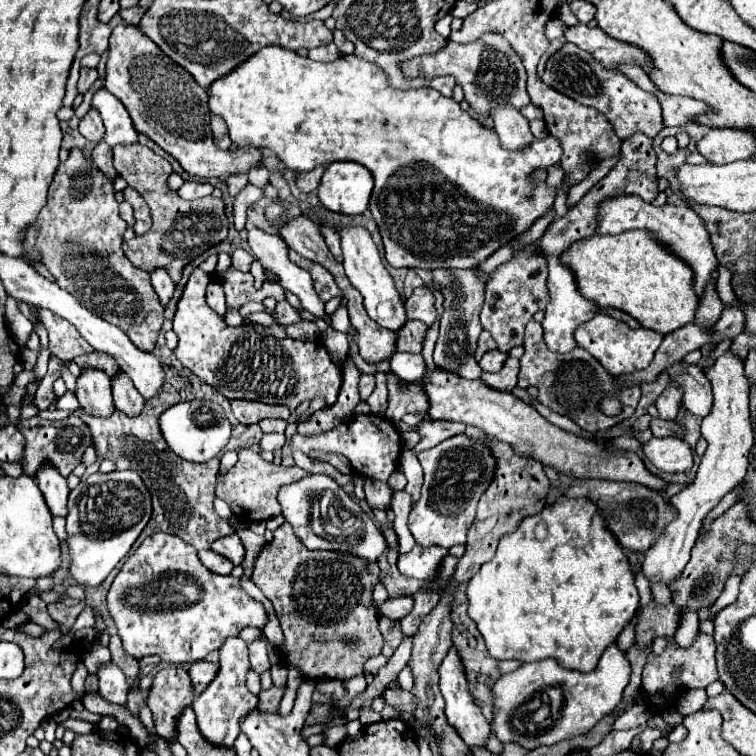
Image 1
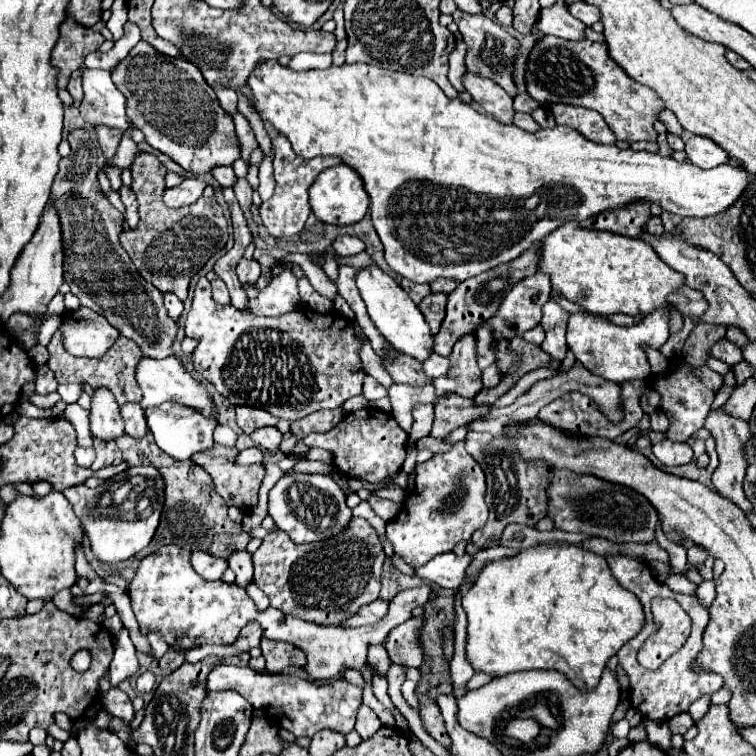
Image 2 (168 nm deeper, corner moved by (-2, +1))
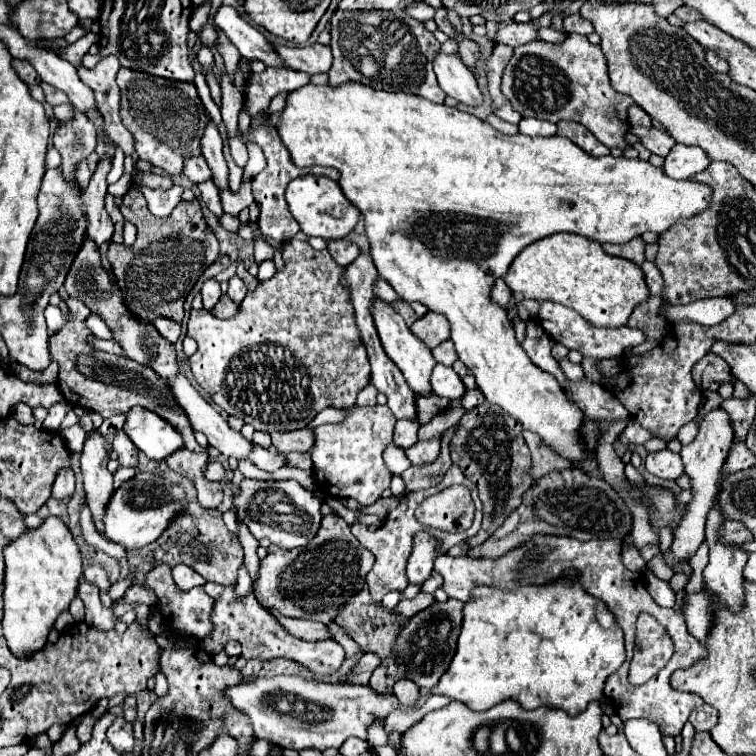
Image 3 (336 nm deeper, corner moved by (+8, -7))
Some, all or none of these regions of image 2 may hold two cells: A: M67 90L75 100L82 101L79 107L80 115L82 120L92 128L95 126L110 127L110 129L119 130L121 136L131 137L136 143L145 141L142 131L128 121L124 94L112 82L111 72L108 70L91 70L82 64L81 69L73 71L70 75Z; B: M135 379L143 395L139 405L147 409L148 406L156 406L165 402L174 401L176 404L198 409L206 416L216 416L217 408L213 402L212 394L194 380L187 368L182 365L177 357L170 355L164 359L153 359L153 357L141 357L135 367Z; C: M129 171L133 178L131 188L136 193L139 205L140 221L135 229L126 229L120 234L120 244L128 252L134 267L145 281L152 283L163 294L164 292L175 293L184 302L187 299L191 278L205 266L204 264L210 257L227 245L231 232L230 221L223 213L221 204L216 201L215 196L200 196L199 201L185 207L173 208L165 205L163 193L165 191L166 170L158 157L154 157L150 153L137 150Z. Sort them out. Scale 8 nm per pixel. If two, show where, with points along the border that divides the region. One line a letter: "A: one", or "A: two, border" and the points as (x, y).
A: two, border (81, 69), (81, 85), (81, 100)
B: one
C: one

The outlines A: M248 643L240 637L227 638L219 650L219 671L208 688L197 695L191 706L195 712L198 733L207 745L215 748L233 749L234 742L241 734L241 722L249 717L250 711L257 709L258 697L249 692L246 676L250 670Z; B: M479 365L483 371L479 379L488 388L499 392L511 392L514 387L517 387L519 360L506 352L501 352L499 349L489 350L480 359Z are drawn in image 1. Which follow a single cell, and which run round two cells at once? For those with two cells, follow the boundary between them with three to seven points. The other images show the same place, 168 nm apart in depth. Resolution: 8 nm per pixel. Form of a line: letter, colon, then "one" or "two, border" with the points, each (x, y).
A: one
B: two, border (508, 355), (498, 371), (483, 372)

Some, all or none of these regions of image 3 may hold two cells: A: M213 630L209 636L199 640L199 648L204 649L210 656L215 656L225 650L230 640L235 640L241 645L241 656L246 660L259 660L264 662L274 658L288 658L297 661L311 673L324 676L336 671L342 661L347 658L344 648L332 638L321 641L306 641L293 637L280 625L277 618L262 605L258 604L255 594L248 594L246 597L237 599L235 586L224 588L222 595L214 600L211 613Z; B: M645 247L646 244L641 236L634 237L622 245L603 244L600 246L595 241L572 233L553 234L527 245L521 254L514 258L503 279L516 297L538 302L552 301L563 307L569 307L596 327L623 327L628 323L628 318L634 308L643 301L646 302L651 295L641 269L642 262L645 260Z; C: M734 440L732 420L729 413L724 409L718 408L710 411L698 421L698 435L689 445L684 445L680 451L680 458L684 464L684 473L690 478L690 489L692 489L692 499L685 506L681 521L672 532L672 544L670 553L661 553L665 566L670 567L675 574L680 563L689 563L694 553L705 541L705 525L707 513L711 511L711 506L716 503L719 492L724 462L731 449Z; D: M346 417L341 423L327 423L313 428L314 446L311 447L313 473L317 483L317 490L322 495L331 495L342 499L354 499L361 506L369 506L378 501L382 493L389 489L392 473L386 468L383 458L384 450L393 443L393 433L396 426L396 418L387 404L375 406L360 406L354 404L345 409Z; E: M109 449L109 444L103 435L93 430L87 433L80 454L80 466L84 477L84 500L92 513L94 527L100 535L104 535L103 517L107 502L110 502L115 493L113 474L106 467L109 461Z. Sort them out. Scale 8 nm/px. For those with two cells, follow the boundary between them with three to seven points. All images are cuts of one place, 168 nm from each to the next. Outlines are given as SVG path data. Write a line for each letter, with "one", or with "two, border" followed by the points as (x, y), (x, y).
A: one
B: two, border (603, 246), (605, 252), (614, 256), (621, 256), (640, 266)
C: one
D: one
E: one

